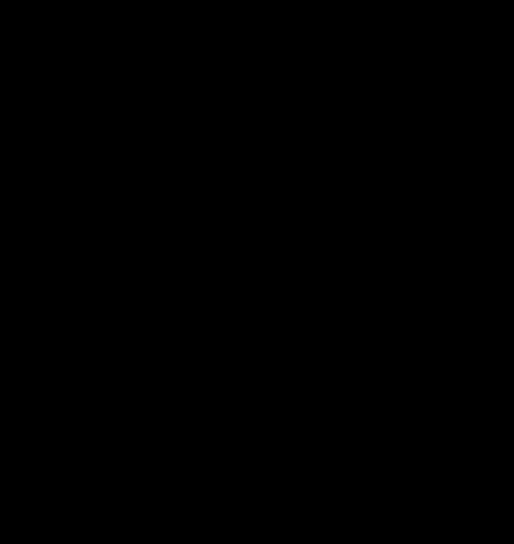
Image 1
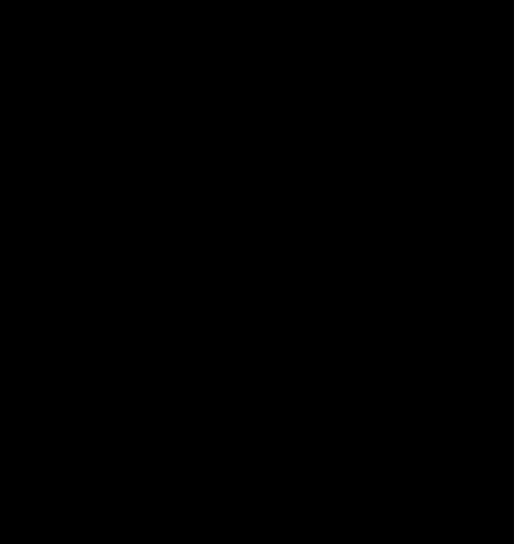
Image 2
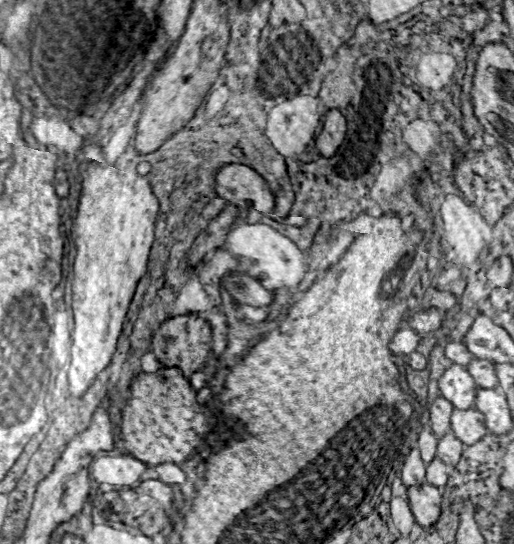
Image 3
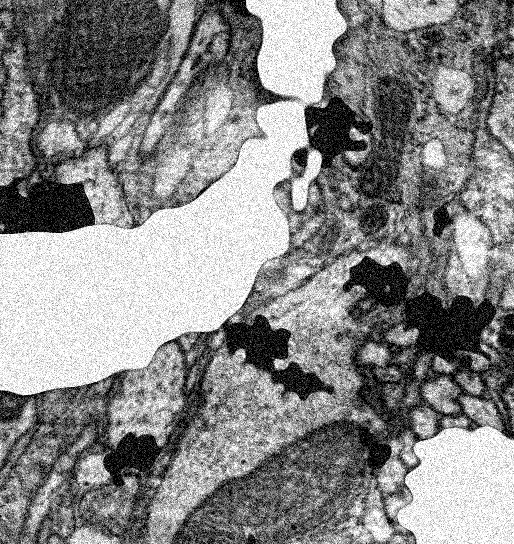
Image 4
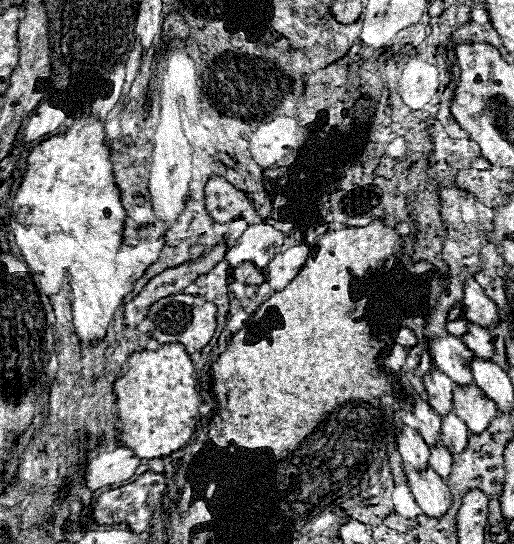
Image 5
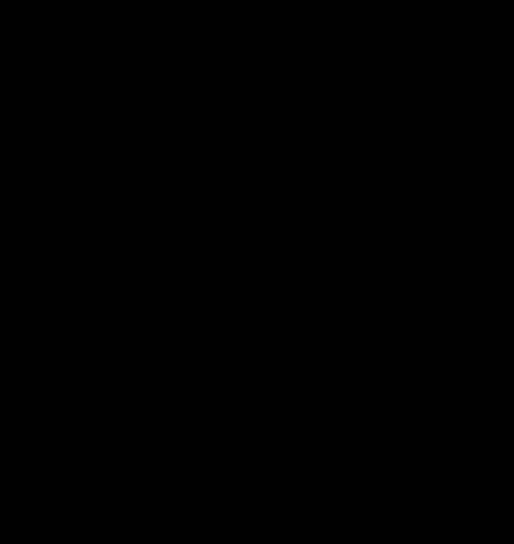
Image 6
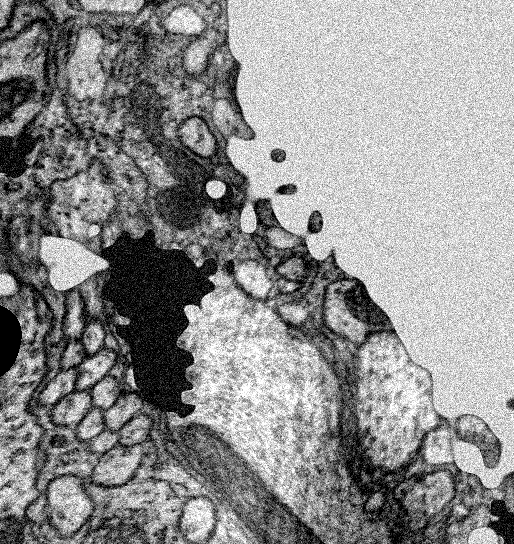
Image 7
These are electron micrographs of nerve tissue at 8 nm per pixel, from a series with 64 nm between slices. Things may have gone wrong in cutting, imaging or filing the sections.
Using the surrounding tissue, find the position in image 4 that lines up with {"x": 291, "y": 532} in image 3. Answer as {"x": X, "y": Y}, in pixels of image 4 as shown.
{"x": 247, "y": 528}

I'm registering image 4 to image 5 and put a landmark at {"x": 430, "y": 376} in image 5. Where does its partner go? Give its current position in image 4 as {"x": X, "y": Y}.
{"x": 408, "y": 404}

